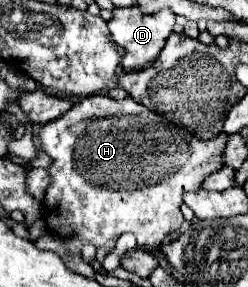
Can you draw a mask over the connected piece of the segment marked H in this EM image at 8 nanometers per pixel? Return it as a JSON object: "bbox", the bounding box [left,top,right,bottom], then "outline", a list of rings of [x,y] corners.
{"bbox":[38,95,228,253],"outline":[[[92,95],[92,97],[84,97],[84,99],[76,101],[74,107],[72,107],[66,115],[62,115],[60,119],[56,119],[56,121],[52,121],[52,123],[42,125],[42,129],[40,129],[40,133],[38,133],[38,143],[40,143],[38,147],[40,147],[44,153],[48,153],[50,159],[54,161],[52,167],[48,169],[50,177],[52,177],[52,183],[50,183],[50,187],[48,187],[48,191],[46,191],[46,197],[44,197],[44,215],[46,215],[46,219],[50,221],[52,233],[56,233],[56,235],[60,235],[60,237],[66,239],[70,253],[82,251],[82,247],[84,247],[86,243],[92,243],[92,245],[100,247],[100,245],[104,245],[106,241],[116,239],[116,237],[122,235],[122,233],[134,233],[134,237],[136,237],[136,241],[138,241],[138,247],[144,249],[144,251],[154,251],[154,249],[158,249],[160,243],[164,241],[164,237],[166,237],[170,231],[180,229],[182,223],[184,223],[184,217],[182,217],[182,211],[180,211],[184,191],[196,191],[196,189],[200,189],[202,183],[204,183],[204,177],[208,177],[208,173],[216,173],[216,169],[224,167],[224,159],[222,159],[222,157],[224,157],[226,139],[228,139],[228,135],[222,133],[222,135],[218,135],[218,137],[214,137],[214,139],[198,141],[198,139],[192,137],[192,133],[188,133],[184,127],[172,125],[168,119],[164,119],[164,117],[160,117],[158,113],[154,113],[154,111],[146,109],[144,105],[136,103],[132,97],[126,97],[126,99],[122,99],[122,101],[114,101],[114,99],[110,99],[108,95]]]}

